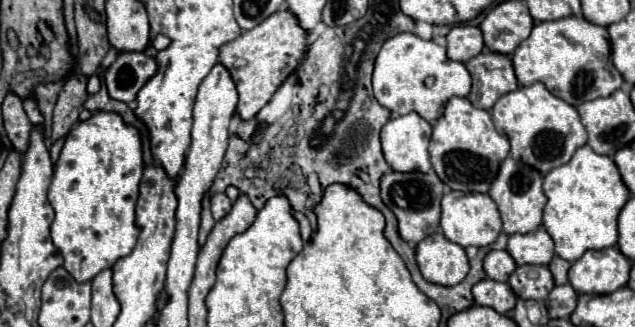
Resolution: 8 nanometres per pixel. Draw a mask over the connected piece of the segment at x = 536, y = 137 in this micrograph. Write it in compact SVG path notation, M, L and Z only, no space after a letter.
M542 83L518 87L516 91L502 95L492 107L492 119L498 133L510 141L510 155L516 161L532 165L540 173L548 173L550 169L568 163L574 151L586 145L588 139L578 111L566 101L554 97Z

